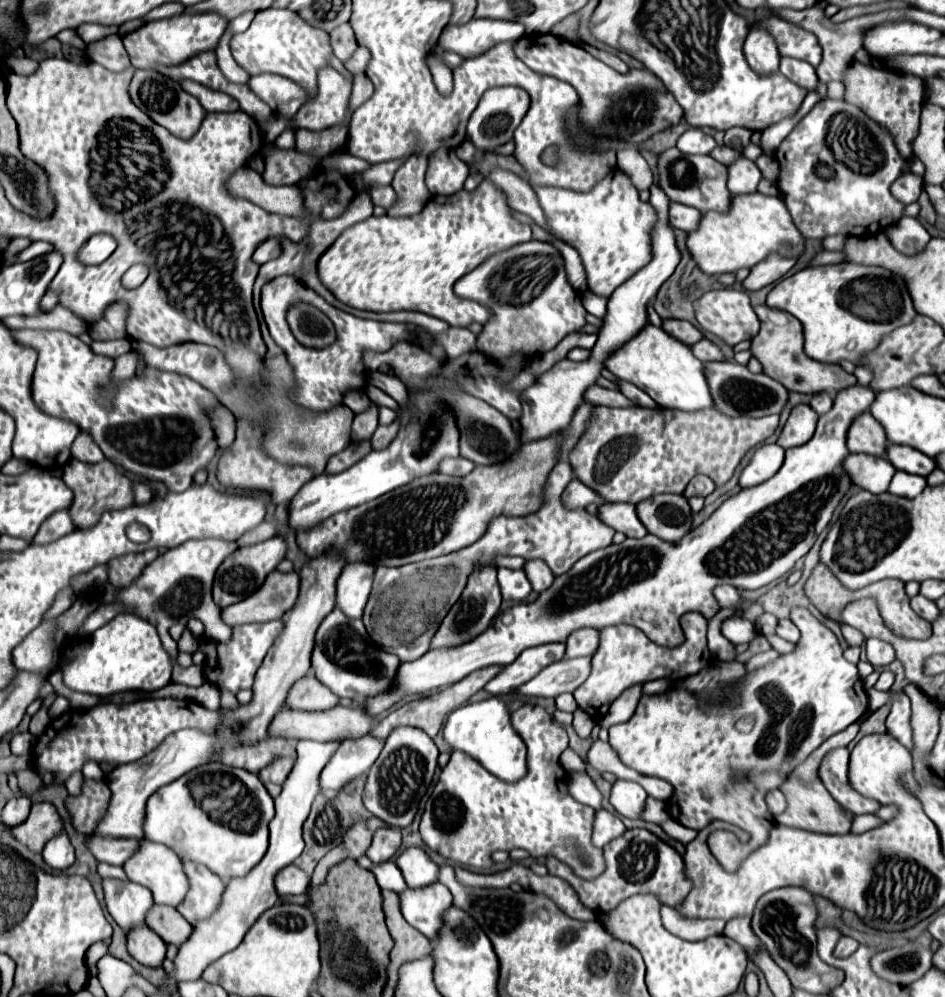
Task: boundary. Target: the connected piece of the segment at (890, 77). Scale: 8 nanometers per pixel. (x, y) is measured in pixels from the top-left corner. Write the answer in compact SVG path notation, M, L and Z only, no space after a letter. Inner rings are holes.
M855 62L847 68L843 76L845 94L843 100L861 108L871 120L881 124L897 144L901 158L907 162L911 154L907 154L907 144L911 144L919 132L919 114L923 106L923 84L917 76L899 76L885 70L871 68L867 64Z

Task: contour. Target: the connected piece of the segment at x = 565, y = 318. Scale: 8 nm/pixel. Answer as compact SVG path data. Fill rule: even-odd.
M529 240L489 256L455 284L455 292L461 298L483 304L491 312L477 338L477 350L487 358L491 356L491 360L503 360L515 350L539 356L587 324L587 310L579 304L579 294L567 282L559 250L549 242Z

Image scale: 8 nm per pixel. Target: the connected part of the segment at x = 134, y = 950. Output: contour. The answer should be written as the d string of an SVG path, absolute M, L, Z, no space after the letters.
M135 926L127 932L127 950L143 966L157 968L165 958L165 942L149 926Z

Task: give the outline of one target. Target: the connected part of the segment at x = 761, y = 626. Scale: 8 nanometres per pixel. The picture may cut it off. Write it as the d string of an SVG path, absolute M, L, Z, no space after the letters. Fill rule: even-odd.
M763 614L757 618L755 626L757 626L757 632L763 634L763 636L769 636L769 634L775 634L775 628L777 628L777 618L773 614Z

